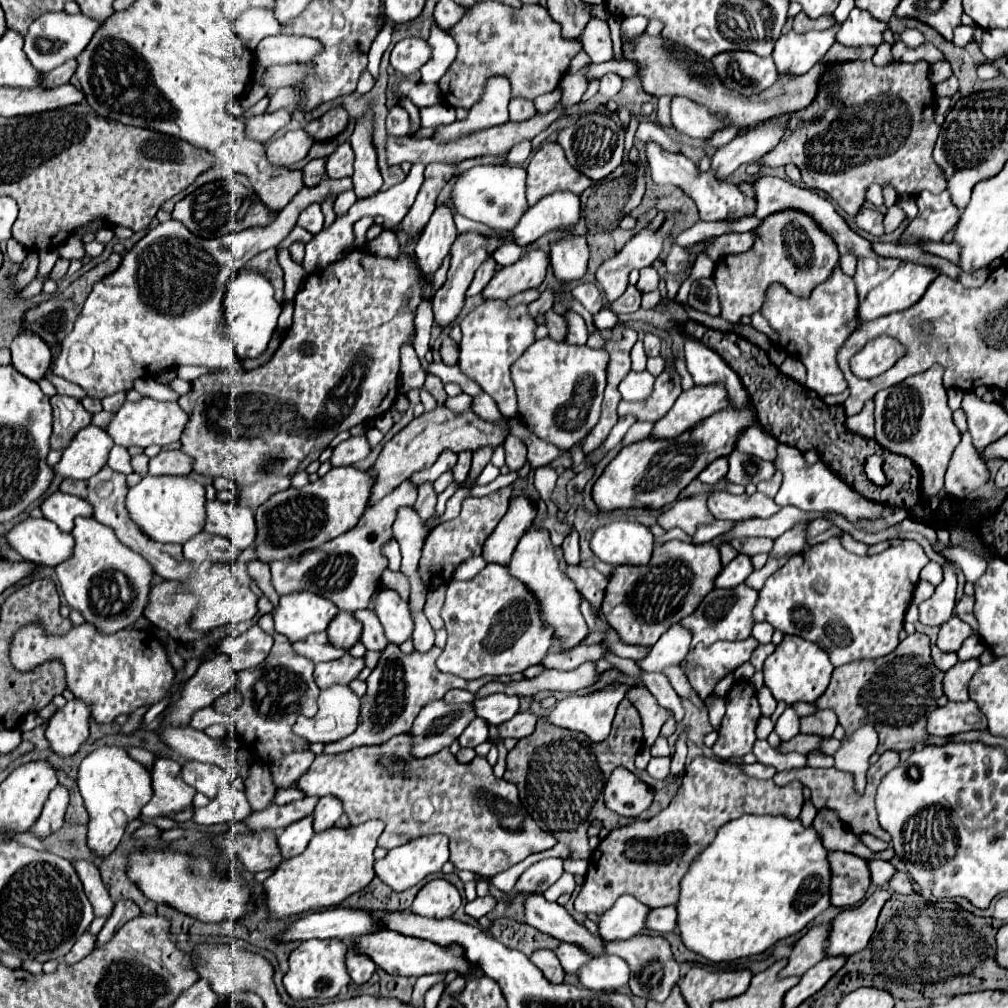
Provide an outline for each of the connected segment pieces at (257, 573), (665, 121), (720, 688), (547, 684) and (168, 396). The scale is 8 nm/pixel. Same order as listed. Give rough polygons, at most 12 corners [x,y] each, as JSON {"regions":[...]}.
{"regions":[[[248,561],[248,573],[276,609],[280,597],[270,587],[270,567]],[[670,96],[658,97],[656,119],[670,127]],[[731,672],[716,684],[713,694],[725,698],[734,683]],[[594,665],[572,671],[548,669],[534,679],[490,681],[476,697],[578,691],[596,681]],[[136,379],[134,389],[160,401],[176,401],[168,385],[154,379]]]}

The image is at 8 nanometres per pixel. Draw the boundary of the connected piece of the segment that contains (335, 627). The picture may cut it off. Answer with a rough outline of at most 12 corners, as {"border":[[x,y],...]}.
{"border":[[352,613],[336,615],[326,629],[336,649],[360,641],[362,625]]}

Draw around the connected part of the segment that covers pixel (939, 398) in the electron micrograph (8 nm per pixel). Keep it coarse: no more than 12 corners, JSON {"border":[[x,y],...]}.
{"border":[[942,367],[874,395],[876,441],[938,497],[960,443]]}

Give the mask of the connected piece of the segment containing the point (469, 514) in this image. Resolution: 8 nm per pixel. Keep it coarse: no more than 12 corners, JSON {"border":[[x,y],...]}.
{"border":[[512,489],[466,497],[456,519],[428,533],[418,575],[450,583],[482,553],[508,511]]}

